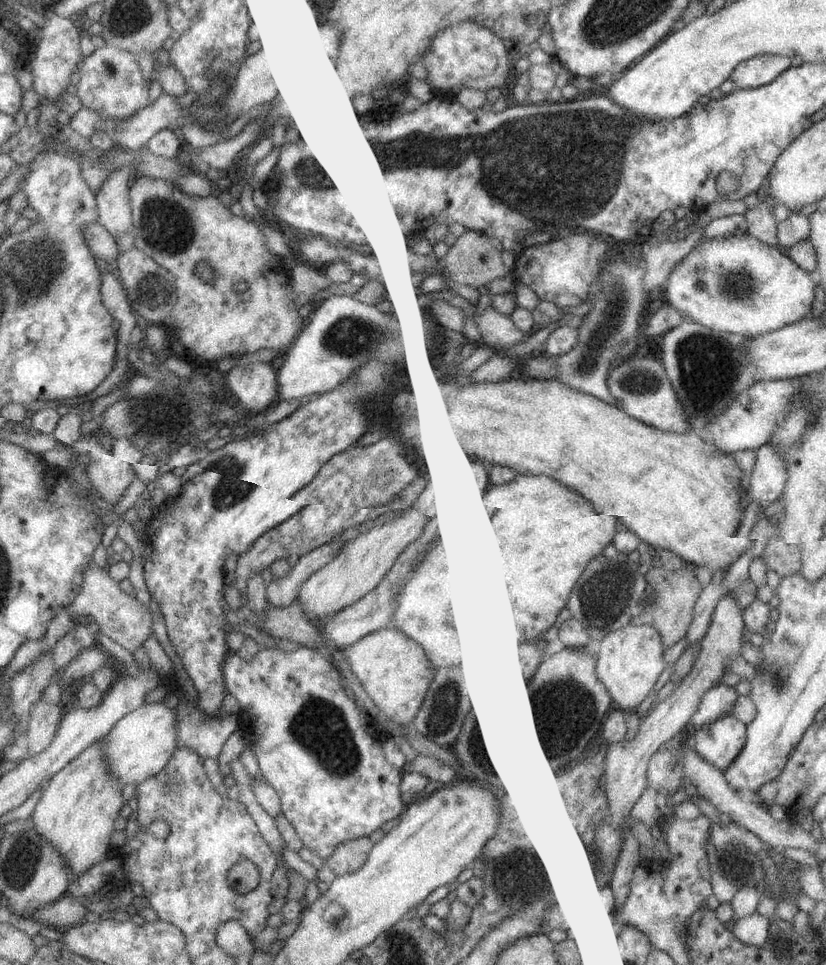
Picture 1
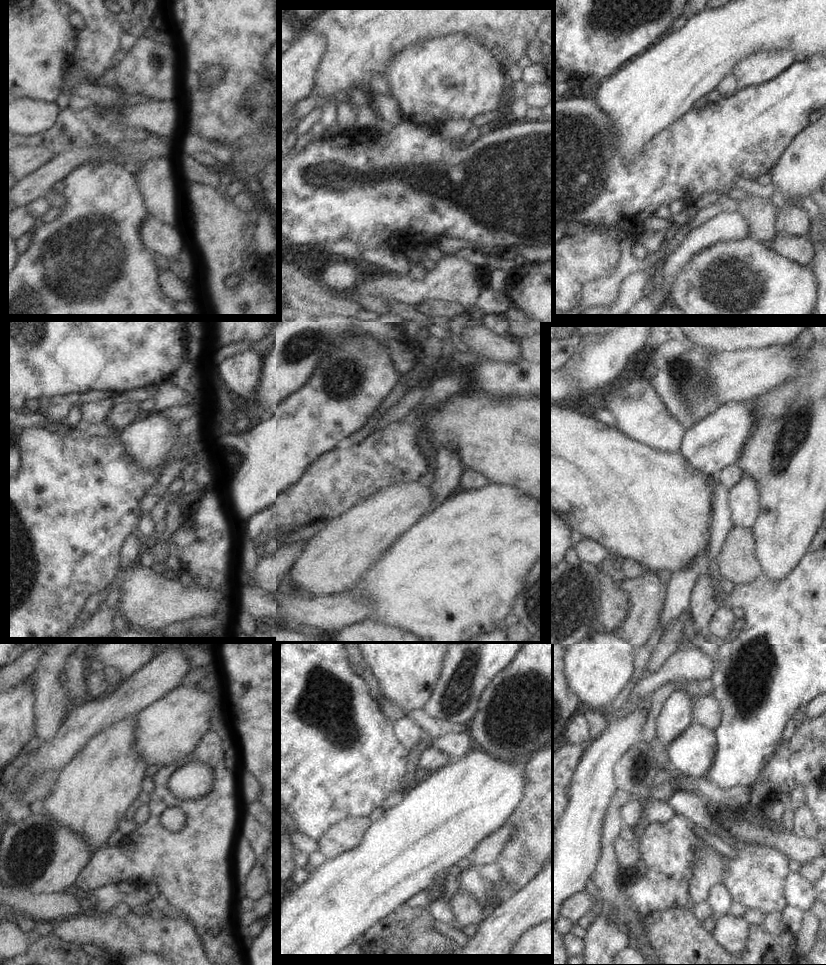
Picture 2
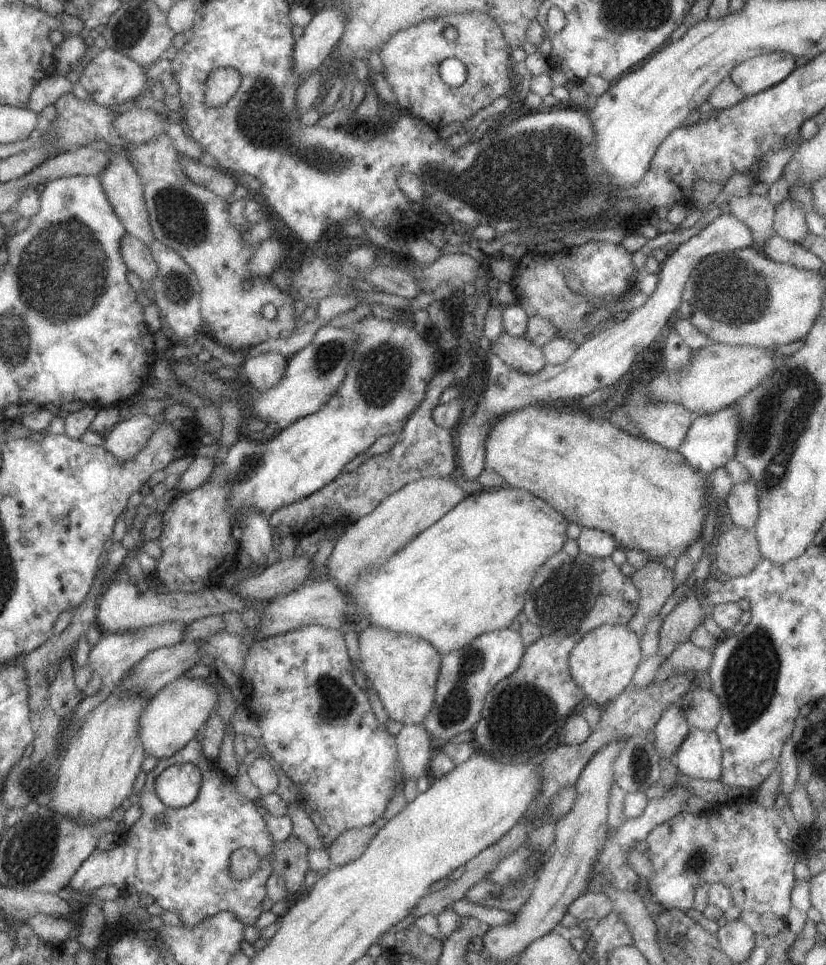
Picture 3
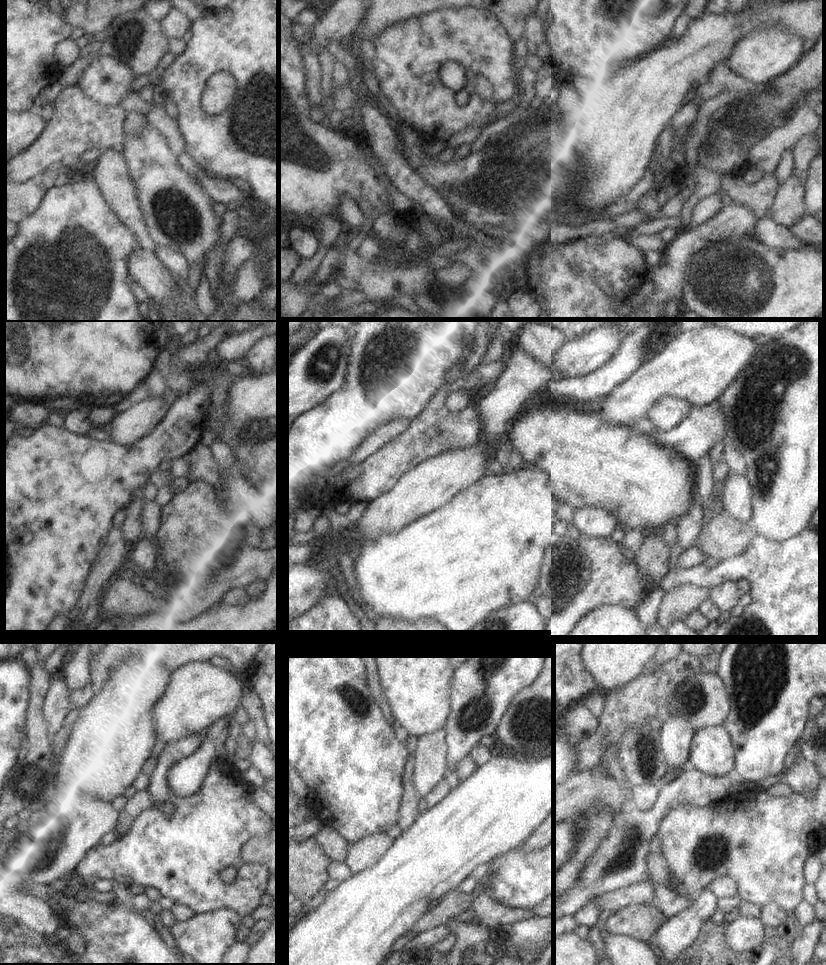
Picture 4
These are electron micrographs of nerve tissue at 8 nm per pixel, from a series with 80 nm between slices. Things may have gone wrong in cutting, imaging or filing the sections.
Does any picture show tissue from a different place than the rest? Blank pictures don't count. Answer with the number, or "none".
none

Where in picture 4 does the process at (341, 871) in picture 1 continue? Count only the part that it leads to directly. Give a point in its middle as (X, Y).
(362, 855)

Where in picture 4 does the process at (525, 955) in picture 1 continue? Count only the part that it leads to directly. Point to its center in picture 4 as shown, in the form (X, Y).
(567, 958)

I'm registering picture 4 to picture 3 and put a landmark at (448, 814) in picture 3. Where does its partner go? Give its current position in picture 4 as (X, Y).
(466, 822)

